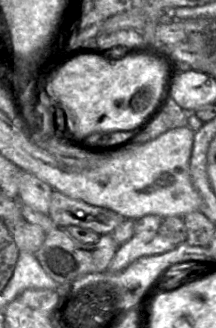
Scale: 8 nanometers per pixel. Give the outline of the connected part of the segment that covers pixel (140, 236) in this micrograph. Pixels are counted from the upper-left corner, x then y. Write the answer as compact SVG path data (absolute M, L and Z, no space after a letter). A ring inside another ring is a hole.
M159 232L136 233L132 239L119 246L107 271L120 272L141 257L162 254L176 247L174 242Z

